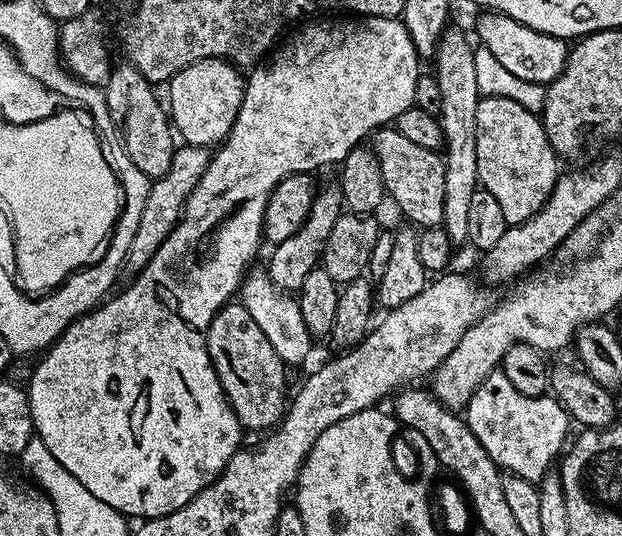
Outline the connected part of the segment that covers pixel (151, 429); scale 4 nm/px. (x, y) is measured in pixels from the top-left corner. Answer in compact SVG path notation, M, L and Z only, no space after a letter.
M356 16L354 19L343 19L347 21L315 20L319 19L311 19L303 23L308 25L300 24L298 26L300 29L287 42L284 40L266 60L256 64L250 70L251 77L249 73L243 87L241 111L237 111L237 119L226 141L214 150L205 175L201 177L185 203L183 216L173 227L169 239L165 239L165 243L157 247L157 255L149 259L145 268L128 284L131 285L128 289L120 288L90 313L77 318L64 333L60 333L55 338L55 342L38 358L39 366L31 373L31 385L26 386L35 432L41 439L41 443L49 447L49 455L53 455L53 459L57 459L57 463L61 463L61 467L65 467L65 471L73 475L73 479L79 480L89 490L89 495L97 495L101 503L109 503L109 507L113 507L128 519L164 517L185 507L185 503L192 501L205 486L214 483L219 472L244 444L245 430L240 425L233 407L227 401L207 350L207 328L209 323L213 323L217 311L238 294L239 286L249 266L254 262L251 260L259 253L259 244L264 244L263 220L271 193L276 185L280 185L284 179L294 173L311 175L314 174L314 169L319 169L322 165L331 165L334 161L335 164L342 163L352 148L366 142L376 129L390 126L395 118L401 115L401 111L415 105L414 92L417 89L417 79L421 74L421 68L419 68L421 58L413 47L413 39L409 31L403 26L399 17Z

